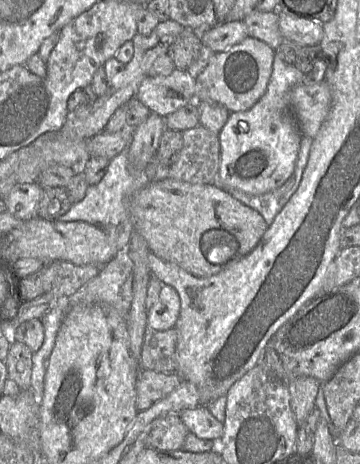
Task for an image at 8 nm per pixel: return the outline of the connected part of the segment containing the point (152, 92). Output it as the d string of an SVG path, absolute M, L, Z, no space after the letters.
M175 68L167 76L148 75L139 85L135 98L164 119L181 107L198 104L195 92L195 76Z

